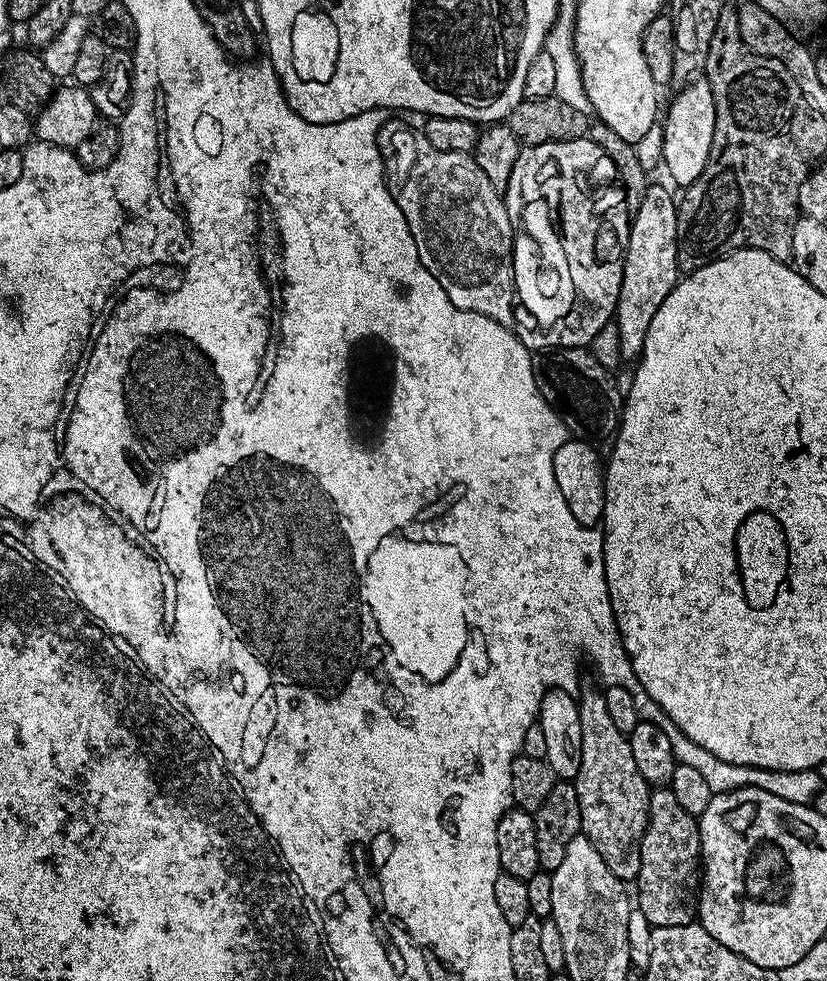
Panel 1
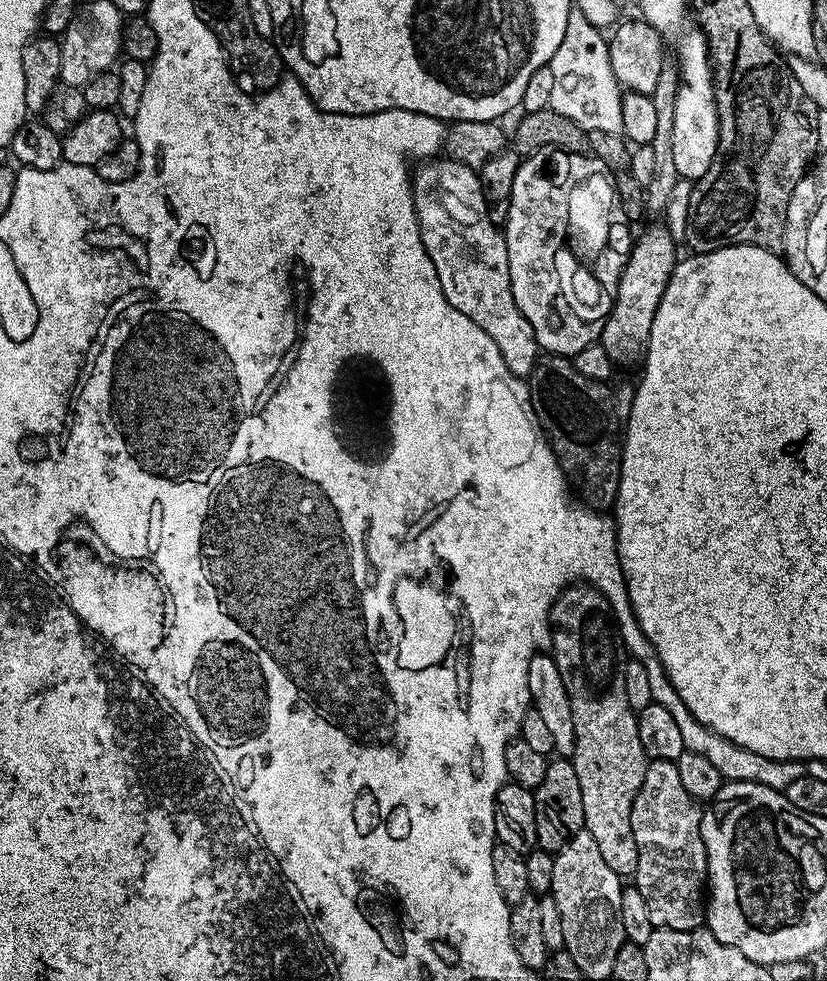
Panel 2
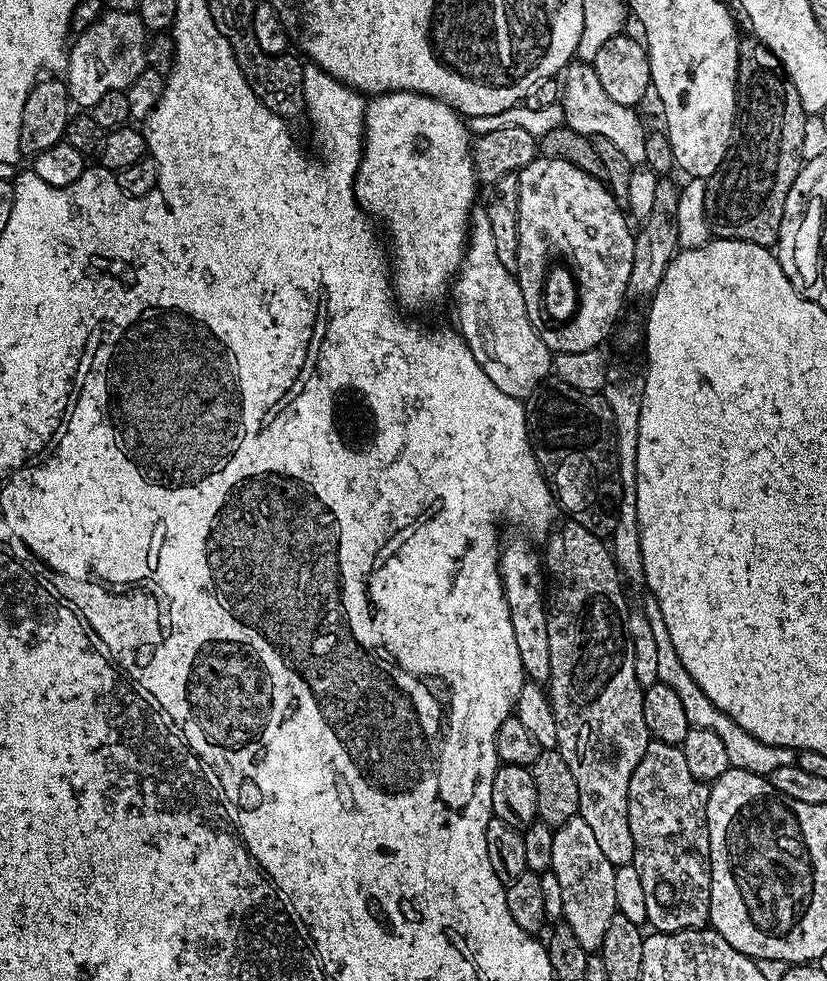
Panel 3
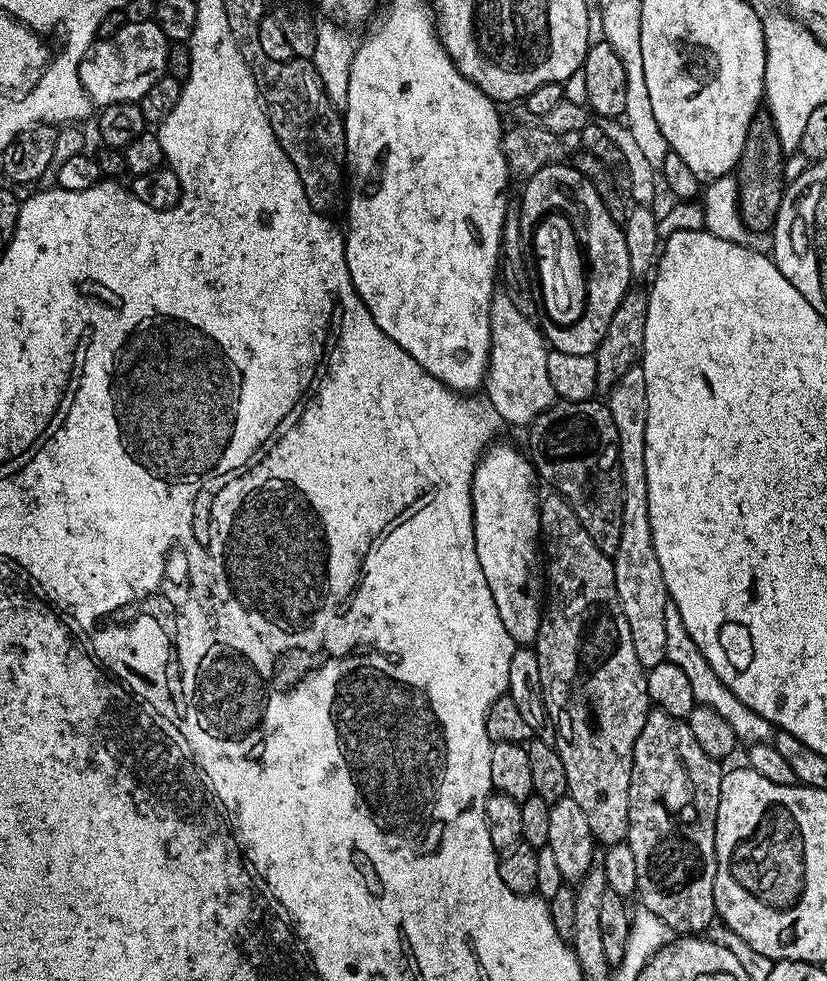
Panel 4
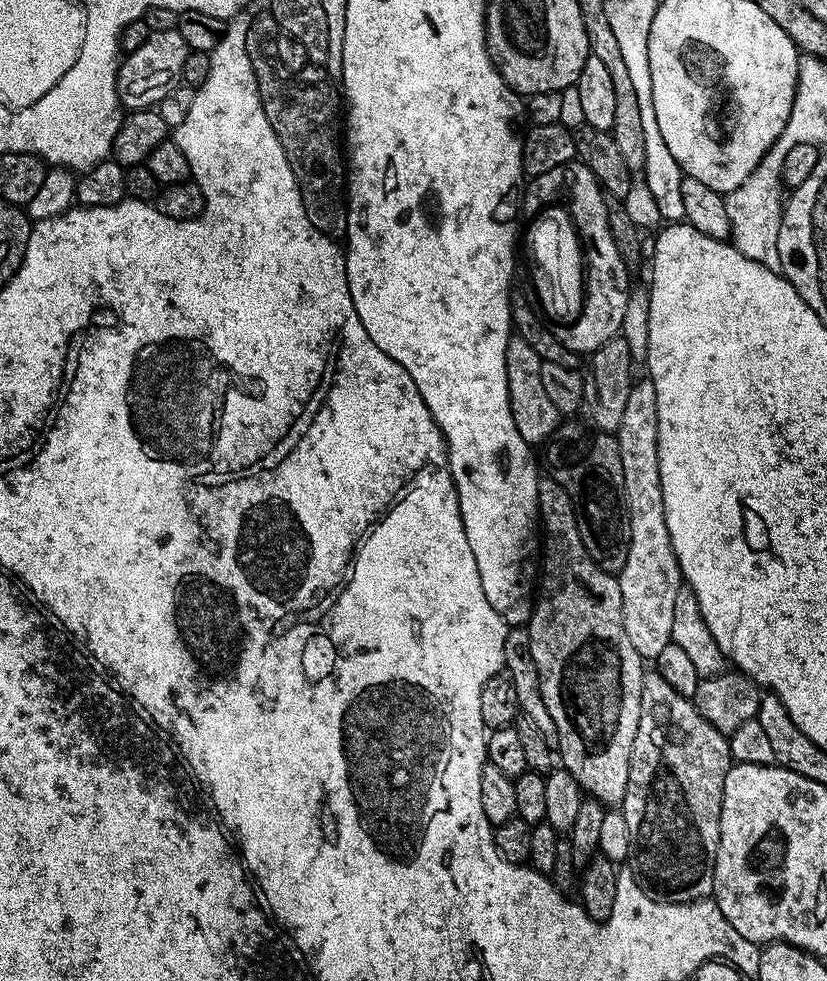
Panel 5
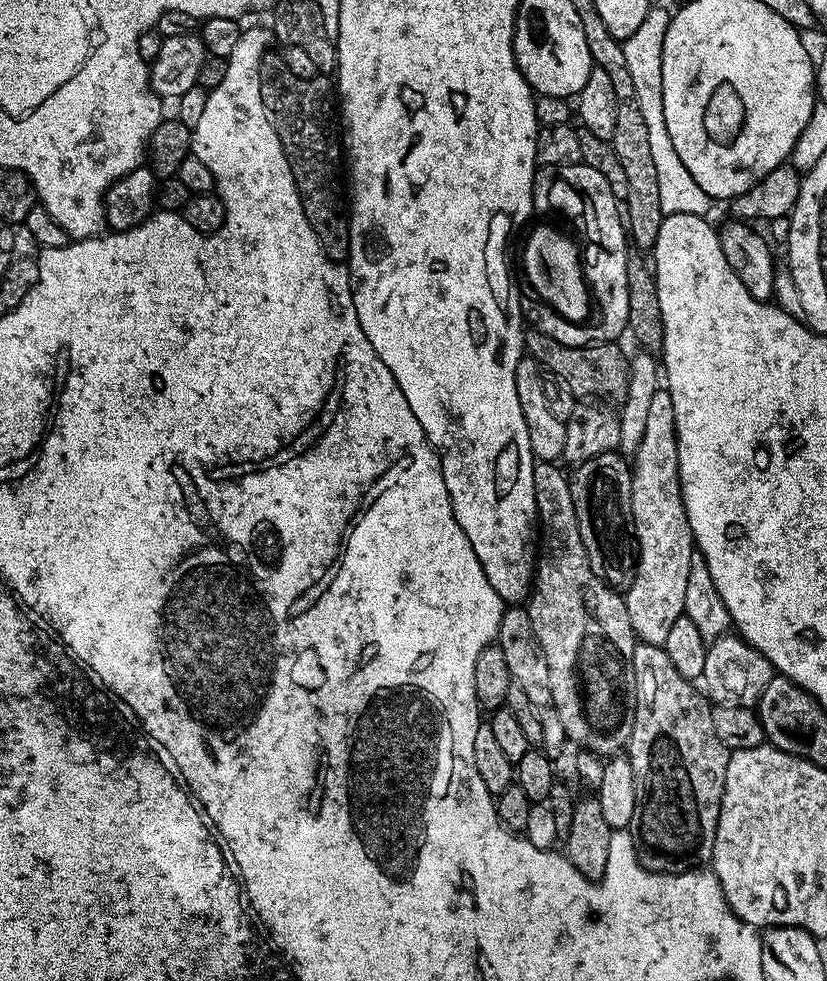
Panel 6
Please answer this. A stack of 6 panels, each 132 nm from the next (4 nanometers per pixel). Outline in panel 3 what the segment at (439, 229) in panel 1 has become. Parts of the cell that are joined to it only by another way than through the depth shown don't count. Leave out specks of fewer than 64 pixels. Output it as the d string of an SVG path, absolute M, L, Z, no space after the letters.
M473 207L468 226L468 243L464 249L464 263L456 273L450 296L451 299L456 299L456 316L460 319L458 331L470 346L474 358L478 358L478 366L486 370L486 378L490 378L490 382L494 382L494 386L498 386L502 394L510 394L515 400L523 401L531 397L536 389L549 379L554 353L546 346L546 342L526 314L526 302L522 298L515 272L506 270L506 266L502 266L501 260L498 259L494 234L490 234L490 214L487 207Z

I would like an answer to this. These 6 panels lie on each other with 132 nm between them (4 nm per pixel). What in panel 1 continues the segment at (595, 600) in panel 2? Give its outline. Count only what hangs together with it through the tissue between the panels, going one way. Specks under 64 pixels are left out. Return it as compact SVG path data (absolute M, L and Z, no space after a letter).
M599 687L583 688L578 692L578 718L582 722L582 766L574 781L580 807L580 831L592 843L594 850L602 854L602 862L610 866L610 874L625 882L632 882L642 866L640 847L648 825L650 786L642 778L642 774L638 774L627 735L618 730L618 726L614 726L614 718L610 718L610 706L606 706L603 691Z

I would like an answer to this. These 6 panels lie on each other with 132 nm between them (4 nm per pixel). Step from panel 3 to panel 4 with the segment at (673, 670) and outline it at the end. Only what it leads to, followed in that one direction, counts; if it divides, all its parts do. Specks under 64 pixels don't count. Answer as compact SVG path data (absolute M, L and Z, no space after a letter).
M670 618L666 622L664 659L669 660L674 666L678 666L686 674L690 686L694 686L694 698L699 707L714 710L716 714L726 718L726 723L734 729L736 739L741 745L773 743L772 723L766 718L762 718L762 714L750 710L750 706L746 706L746 702L738 702L738 698L734 698L734 694L730 694L730 690L722 682L722 678L718 678L718 674L714 674L714 669L710 667L710 662L706 662L706 654L702 654L702 650L698 650L694 638L690 638L690 634L686 634L686 626L678 618Z

